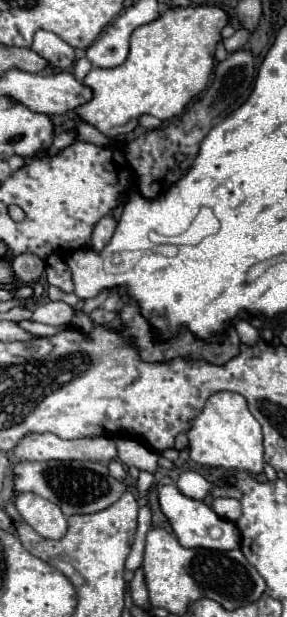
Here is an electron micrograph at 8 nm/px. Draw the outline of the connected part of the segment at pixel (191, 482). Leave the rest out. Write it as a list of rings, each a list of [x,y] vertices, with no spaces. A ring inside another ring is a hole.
[[[183,472],[177,480],[177,488],[193,500],[203,500],[207,496],[211,484],[197,472]]]

